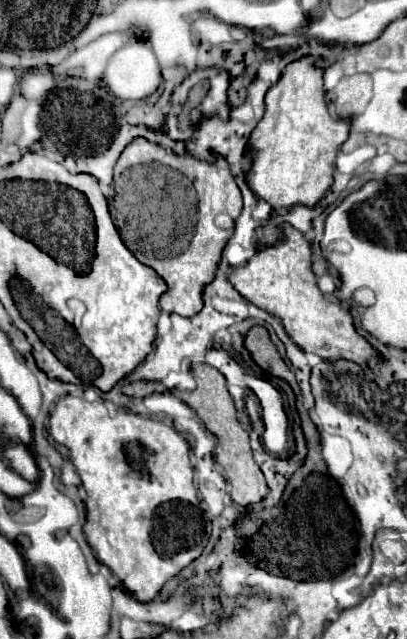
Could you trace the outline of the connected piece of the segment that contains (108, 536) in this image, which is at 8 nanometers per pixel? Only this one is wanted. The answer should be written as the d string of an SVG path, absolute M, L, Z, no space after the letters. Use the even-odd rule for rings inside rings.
M66 395L56 403L54 411L50 413L48 431L58 445L68 447L68 457L70 457L72 465L76 467L76 473L82 479L82 487L86 491L84 533L86 533L88 545L92 547L96 559L102 561L122 581L122 585L132 593L134 599L150 601L152 597L156 597L160 593L162 585L168 579L178 575L188 563L192 563L196 557L200 557L200 553L206 545L206 539L208 539L208 535L204 533L204 525L202 525L200 501L198 501L196 489L192 485L188 439L166 423L152 421L148 417L134 415L134 413L110 415L104 403L88 403L82 397L72 397L72 395ZM132 443L140 443L142 449L146 451L144 455L148 457L148 473L134 469L132 463L126 459L124 447L128 447ZM144 501L154 501L154 505L160 505L156 509L168 509L168 511L150 511L148 521L158 523L158 525L150 525L150 529L138 531L136 519L132 519L130 513L134 509L134 503L144 503Z

